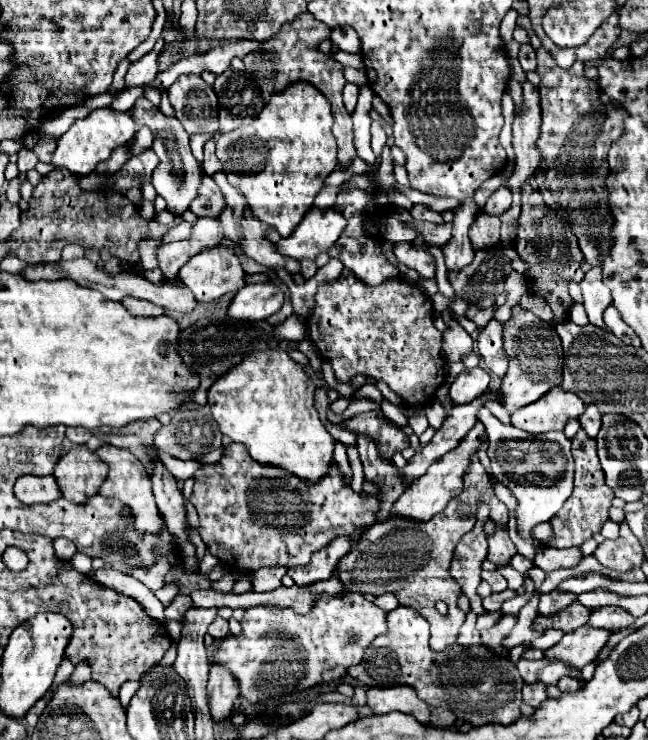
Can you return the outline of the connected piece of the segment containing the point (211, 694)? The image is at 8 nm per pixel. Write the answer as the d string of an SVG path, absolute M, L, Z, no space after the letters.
M215 664L211 666L207 682L207 702L215 724L223 724L231 718L235 700L239 698L237 688L239 686L235 684L235 678L231 678L227 668L215 668Z

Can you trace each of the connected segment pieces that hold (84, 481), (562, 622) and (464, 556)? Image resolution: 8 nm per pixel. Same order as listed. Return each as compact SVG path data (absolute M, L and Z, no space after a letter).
M73 446L55 466L55 478L63 498L83 504L95 496L107 476L107 464L87 446Z
M573 602L573 604L569 604L567 608L563 608L561 612L553 614L553 616L537 614L533 618L533 628L541 630L541 632L547 630L547 628L557 628L557 630L563 630L563 632L573 632L575 628L585 626L589 616L591 616L589 608L585 608L579 602Z
M479 502L477 508L477 524L473 532L465 534L457 544L451 560L451 576L461 584L461 590L471 600L471 610L475 614L483 614L481 598L477 596L477 586L481 582L481 564L487 558L487 538L483 534L483 524L489 518L489 506Z

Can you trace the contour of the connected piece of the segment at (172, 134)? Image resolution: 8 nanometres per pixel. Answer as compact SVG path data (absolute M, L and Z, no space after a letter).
M139 98L129 112L131 112L135 124L149 126L151 132L153 132L153 136L157 138L153 142L153 150L159 156L161 164L155 168L153 180L151 180L151 184L155 186L155 192L165 198L165 202L167 202L167 206L169 206L171 212L185 212L189 208L189 202L197 196L197 188L199 188L201 178L203 178L201 168L199 168L199 162L191 154L187 132L183 130L183 126L179 124L179 120L175 120L171 116L165 116L147 98Z

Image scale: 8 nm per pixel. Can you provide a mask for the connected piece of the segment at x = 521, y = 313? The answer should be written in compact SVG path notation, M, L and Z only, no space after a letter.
M515 306L511 310L511 318L503 324L503 340L509 358L509 370L501 384L501 404L507 408L509 414L513 414L517 408L539 400L551 388L561 384L563 354L559 340L543 342L537 338L537 334L533 334L533 312L523 310L521 306Z

